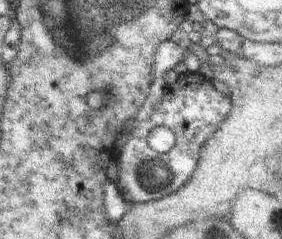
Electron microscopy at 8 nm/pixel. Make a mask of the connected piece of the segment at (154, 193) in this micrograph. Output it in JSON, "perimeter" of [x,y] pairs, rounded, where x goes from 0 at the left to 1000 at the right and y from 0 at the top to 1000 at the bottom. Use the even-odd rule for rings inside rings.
{"perimeter":[[[706,301],[642,310],[610,364],[592,364],[571,402],[567,435],[493,527],[433,573],[440,607],[418,657],[408,770],[443,841],[465,858],[482,845],[528,845],[574,833],[638,791],[691,720],[706,632],[720,598],[780,531],[780,515],[819,469],[819,414],[780,385]],[[589,531],[621,573],[617,611],[585,640],[553,636],[525,603],[528,544]]]}

